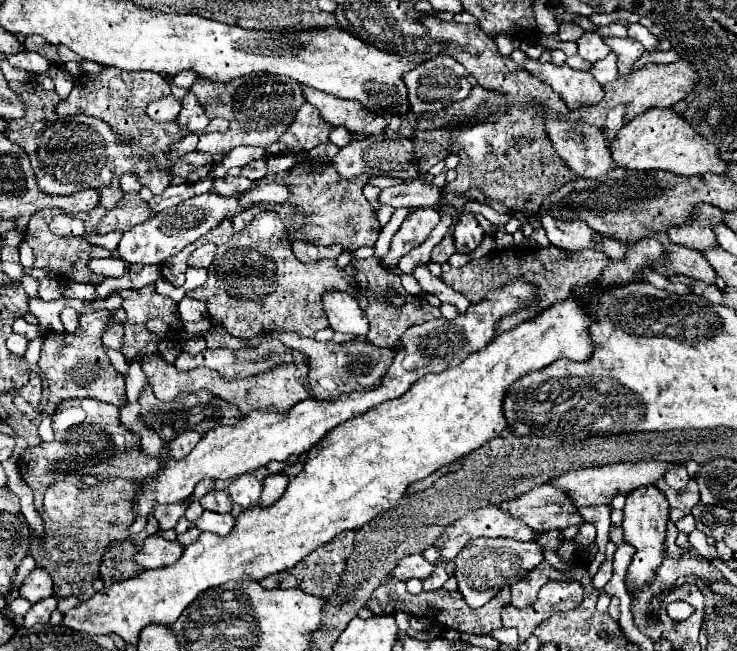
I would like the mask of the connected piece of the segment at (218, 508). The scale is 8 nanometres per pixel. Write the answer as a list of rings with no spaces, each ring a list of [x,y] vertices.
[[[211,491],[205,497],[201,497],[199,503],[207,511],[215,511],[215,513],[229,513],[231,511],[231,499],[225,491]]]

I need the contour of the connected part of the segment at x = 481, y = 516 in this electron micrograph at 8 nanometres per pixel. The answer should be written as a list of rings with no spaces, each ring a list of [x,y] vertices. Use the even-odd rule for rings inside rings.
[[[489,505],[471,511],[455,525],[447,527],[447,531],[437,539],[435,545],[441,547],[445,559],[453,559],[461,551],[461,547],[469,543],[469,539],[477,537],[509,537],[517,541],[535,541],[541,537],[541,533],[531,531],[529,527],[525,527],[525,523],[513,519],[509,513]]]

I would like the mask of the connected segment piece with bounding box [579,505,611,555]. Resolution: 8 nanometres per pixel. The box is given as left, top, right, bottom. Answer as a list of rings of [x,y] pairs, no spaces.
[[[589,505],[589,507],[581,507],[579,513],[583,515],[585,521],[593,523],[595,529],[597,529],[597,547],[599,547],[599,553],[603,555],[605,553],[605,545],[607,545],[607,533],[609,533],[609,525],[611,525],[611,507],[609,505]]]

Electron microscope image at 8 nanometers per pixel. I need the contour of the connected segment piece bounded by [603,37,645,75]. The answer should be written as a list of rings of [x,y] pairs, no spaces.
[[[603,37],[605,43],[611,47],[611,51],[617,53],[617,67],[621,75],[629,75],[633,71],[633,63],[637,63],[637,59],[645,53],[645,47],[641,47],[641,43],[625,37]]]

